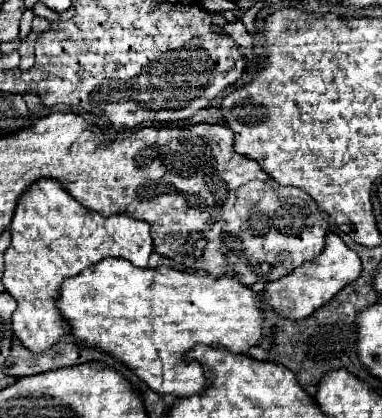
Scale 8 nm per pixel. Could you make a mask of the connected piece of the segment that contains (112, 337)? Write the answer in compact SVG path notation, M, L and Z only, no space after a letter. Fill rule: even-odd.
M102 259L94 267L88 267L80 275L62 283L58 307L64 319L72 325L72 335L78 339L78 343L114 355L134 369L136 375L160 395L190 397L206 387L206 377L204 367L198 361L188 361L186 353L198 343L222 347L230 353L246 353L250 347L258 345L262 341L264 323L264 311L258 305L260 301L262 297L254 293L252 287L242 285L238 275L212 277L182 273L172 267L142 269L124 259Z

